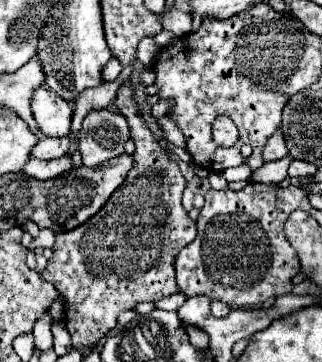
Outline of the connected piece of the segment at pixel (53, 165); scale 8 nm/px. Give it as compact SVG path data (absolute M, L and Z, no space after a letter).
M69 154L69 156L61 156L57 160L47 160L47 162L29 158L23 172L37 178L37 180L49 180L49 178L55 178L55 176L71 170L71 168L73 168L73 160L71 160L71 154Z

